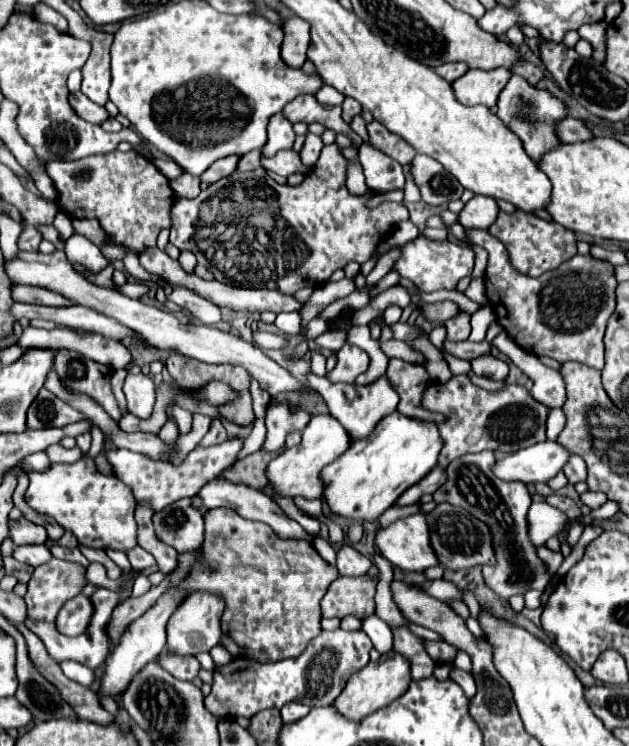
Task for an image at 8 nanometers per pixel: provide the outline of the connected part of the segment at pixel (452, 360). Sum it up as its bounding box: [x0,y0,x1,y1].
[442,351,470,375]

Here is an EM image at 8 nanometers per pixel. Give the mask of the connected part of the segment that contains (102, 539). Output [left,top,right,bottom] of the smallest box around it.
[26,459,138,551]

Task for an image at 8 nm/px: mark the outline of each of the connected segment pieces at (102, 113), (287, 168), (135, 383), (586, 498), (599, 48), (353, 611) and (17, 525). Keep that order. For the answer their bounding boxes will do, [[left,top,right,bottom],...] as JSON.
[[70,93,110,123],[260,149,306,177],[124,375,156,419],[580,491,606,509],[578,21,608,63],[322,577,376,619],[10,517,48,545]]

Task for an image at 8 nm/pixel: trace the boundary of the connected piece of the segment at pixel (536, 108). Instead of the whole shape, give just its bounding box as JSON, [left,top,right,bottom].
[498,75,566,161]

